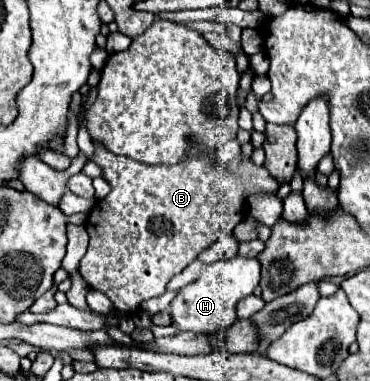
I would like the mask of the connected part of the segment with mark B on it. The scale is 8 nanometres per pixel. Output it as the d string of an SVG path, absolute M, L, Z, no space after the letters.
M96 145L92 161L102 167L112 191L88 213L86 231L90 243L78 271L90 289L104 293L112 301L114 311L134 315L140 309L138 303L164 295L168 281L218 239L224 223L220 223L214 207L220 203L220 197L222 203L234 205L232 227L226 223L226 233L230 233L246 215L246 187L258 191L278 189L264 165L256 167L250 159L238 155L226 169L218 169L214 157L216 151L210 151L188 157L178 165L144 165Z

